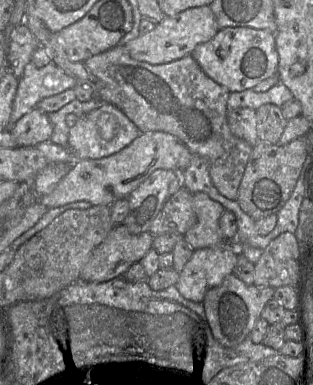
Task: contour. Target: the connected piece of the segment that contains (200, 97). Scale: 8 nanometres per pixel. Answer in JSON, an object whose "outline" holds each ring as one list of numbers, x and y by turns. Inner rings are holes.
{"outline":[[116,45,91,56,83,63,102,81,96,98,121,110,141,133,161,131,175,136,191,154,207,160,210,180,218,193,227,199,237,200,237,189,248,161,248,144,232,136,226,128,225,113,229,92,207,77,191,55,169,63,152,65,132,59,124,45]]}

